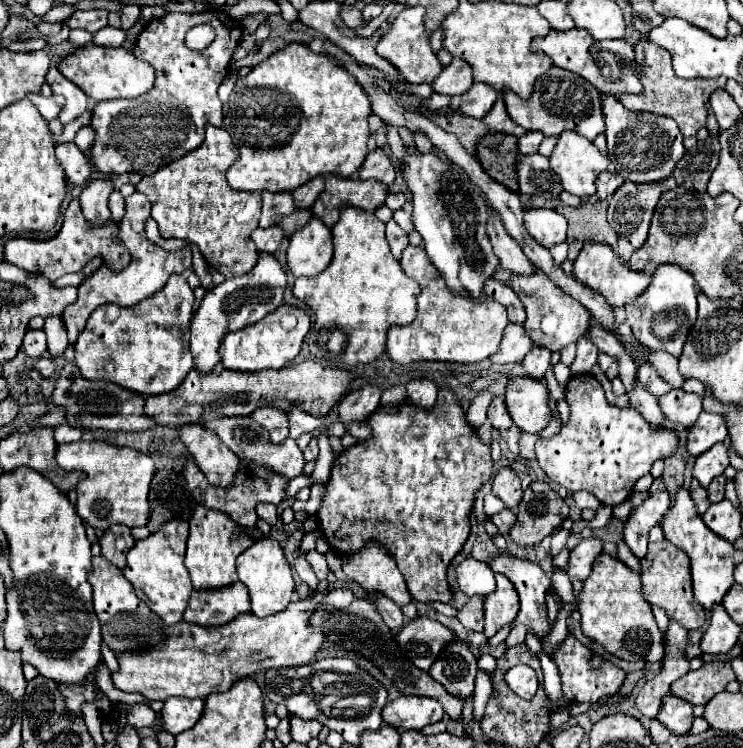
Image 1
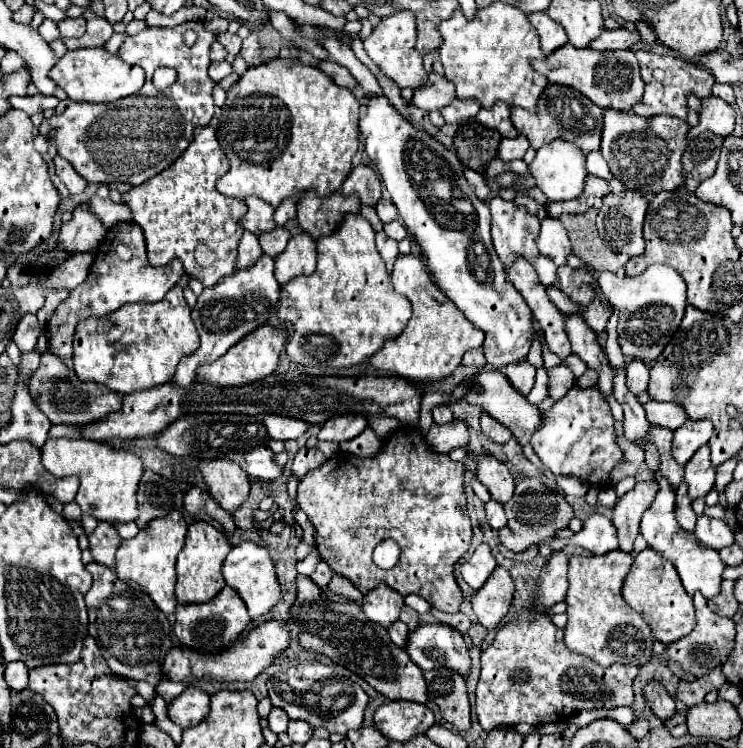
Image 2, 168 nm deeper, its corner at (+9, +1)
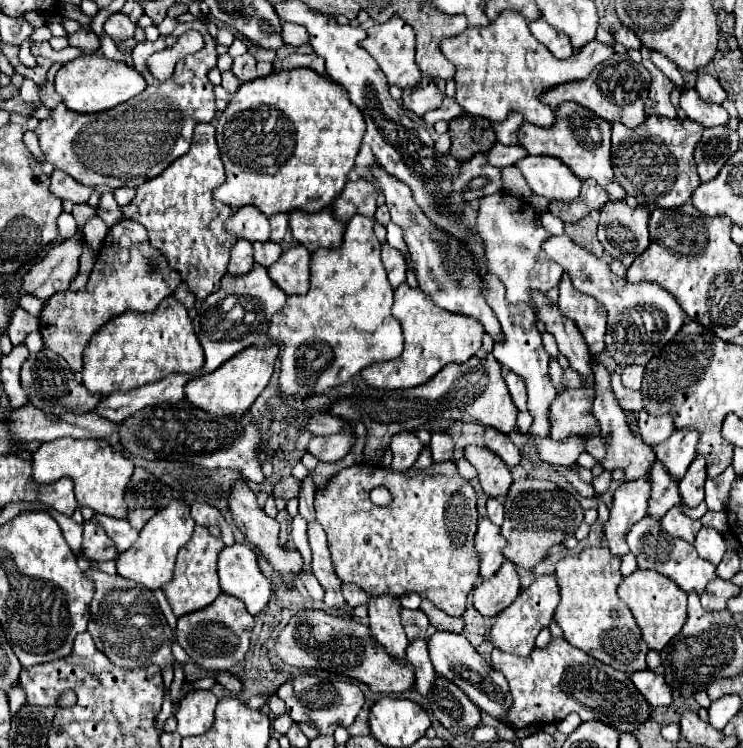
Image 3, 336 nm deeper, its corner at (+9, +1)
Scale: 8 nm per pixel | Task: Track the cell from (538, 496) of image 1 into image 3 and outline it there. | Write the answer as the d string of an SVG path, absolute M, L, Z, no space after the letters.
M518 479L512 483L504 503L504 525L500 529L508 545L502 553L516 567L534 569L540 561L546 559L548 549L572 537L582 521L584 509L572 493L560 489L556 483L548 479Z

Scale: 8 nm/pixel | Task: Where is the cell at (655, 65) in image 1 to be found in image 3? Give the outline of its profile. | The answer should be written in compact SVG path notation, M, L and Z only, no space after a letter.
M642 49L642 65L652 75L652 87L646 99L646 115L664 115L674 119L676 107L670 103L670 91L674 89L674 83L652 63L650 53L646 49Z

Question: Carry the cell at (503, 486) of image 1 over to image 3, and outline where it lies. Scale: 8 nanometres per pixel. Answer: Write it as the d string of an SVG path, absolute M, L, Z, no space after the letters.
M480 445L464 447L464 457L478 471L478 481L488 497L502 497L512 485L510 467L492 451Z

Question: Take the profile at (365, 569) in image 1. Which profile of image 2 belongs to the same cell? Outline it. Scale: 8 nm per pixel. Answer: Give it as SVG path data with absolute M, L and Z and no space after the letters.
M376 585L362 599L362 609L374 623L390 627L404 605L404 597L398 591L392 591L388 585Z

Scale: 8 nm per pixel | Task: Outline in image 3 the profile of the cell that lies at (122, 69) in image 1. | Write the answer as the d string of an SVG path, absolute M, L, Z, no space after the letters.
M102 53L78 57L78 59L66 63L56 73L56 93L62 97L64 105L76 113L108 111L108 109L128 101L130 97L142 93L144 87L146 87L144 77L140 77L140 73L134 67L120 63L120 61L106 59Z

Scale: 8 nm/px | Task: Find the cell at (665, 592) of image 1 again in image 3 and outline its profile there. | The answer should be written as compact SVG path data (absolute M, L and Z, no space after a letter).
M634 571L630 577L624 577L618 587L618 597L628 605L632 611L640 631L642 639L646 641L648 649L662 651L664 645L680 631L686 617L686 593L676 587L670 579L664 579L664 575L656 575L656 571Z

